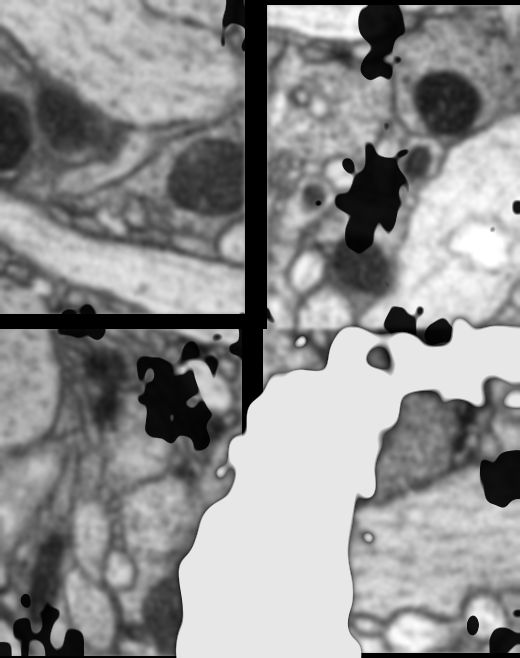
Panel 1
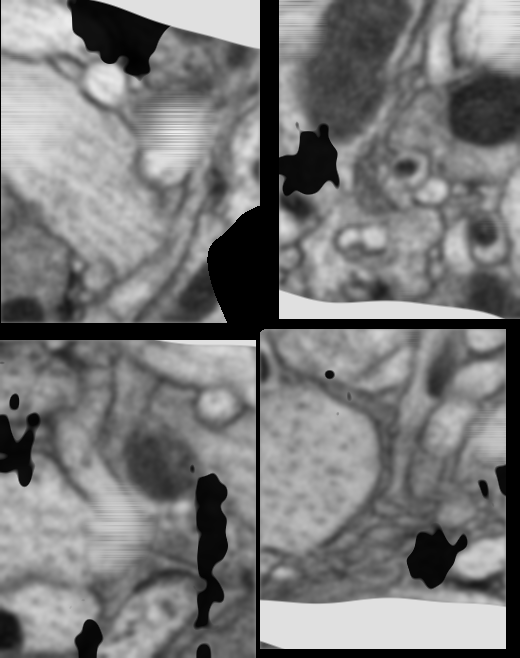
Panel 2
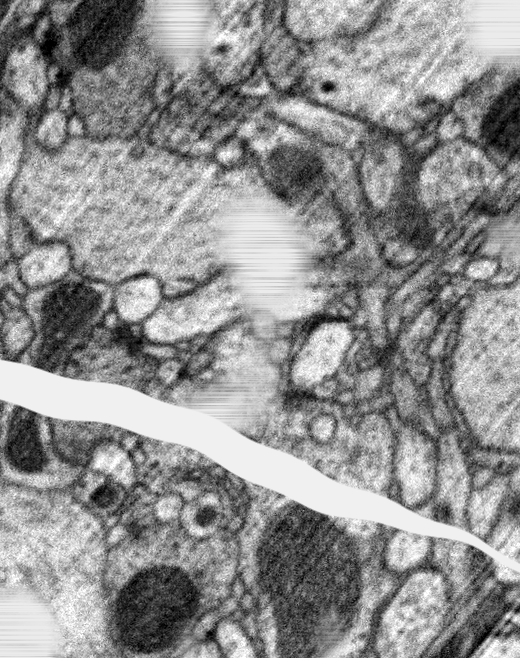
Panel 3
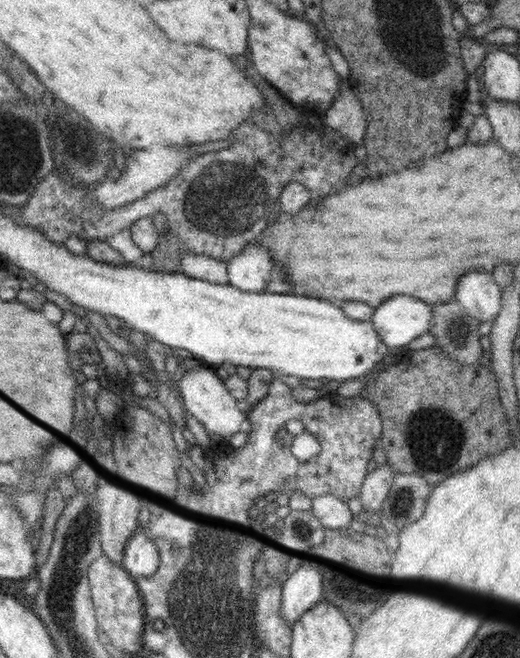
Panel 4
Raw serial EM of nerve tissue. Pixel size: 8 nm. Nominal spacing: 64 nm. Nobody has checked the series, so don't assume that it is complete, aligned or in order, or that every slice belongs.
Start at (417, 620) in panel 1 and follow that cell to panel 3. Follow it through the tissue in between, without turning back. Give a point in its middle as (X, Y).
(139, 297)

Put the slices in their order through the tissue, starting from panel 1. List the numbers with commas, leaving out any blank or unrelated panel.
1, 4, 2, 3

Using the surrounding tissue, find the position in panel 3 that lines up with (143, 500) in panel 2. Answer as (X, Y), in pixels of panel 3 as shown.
(294, 136)

